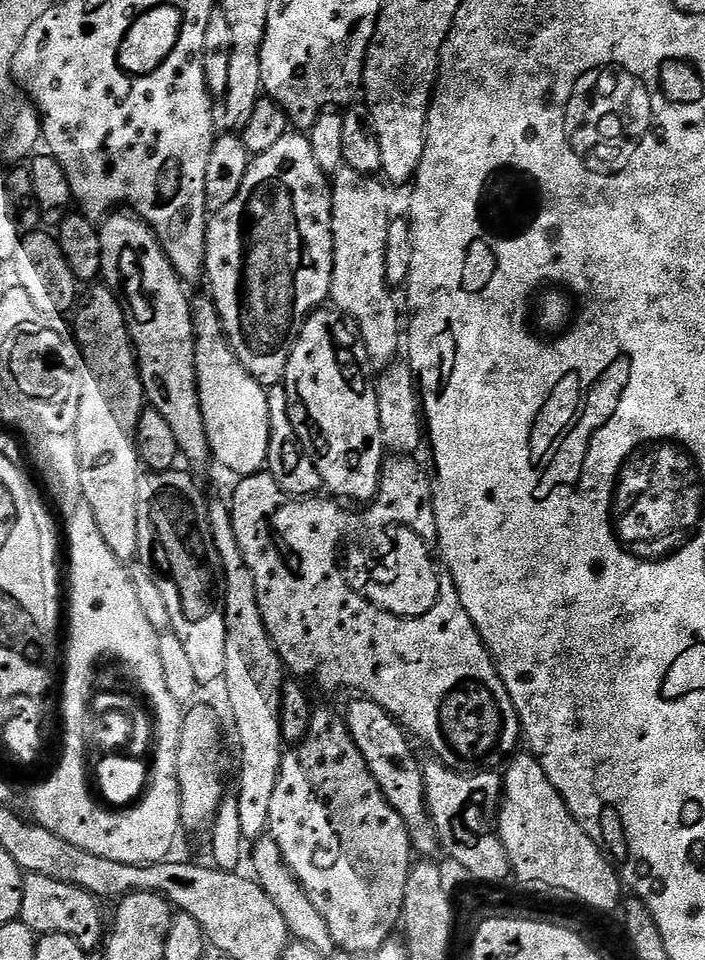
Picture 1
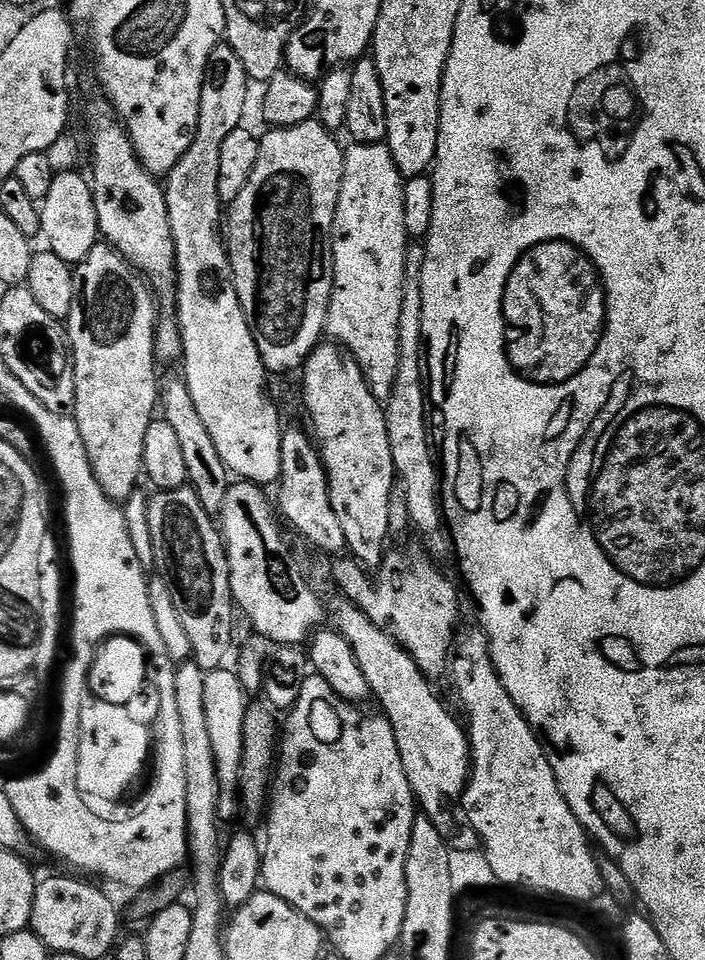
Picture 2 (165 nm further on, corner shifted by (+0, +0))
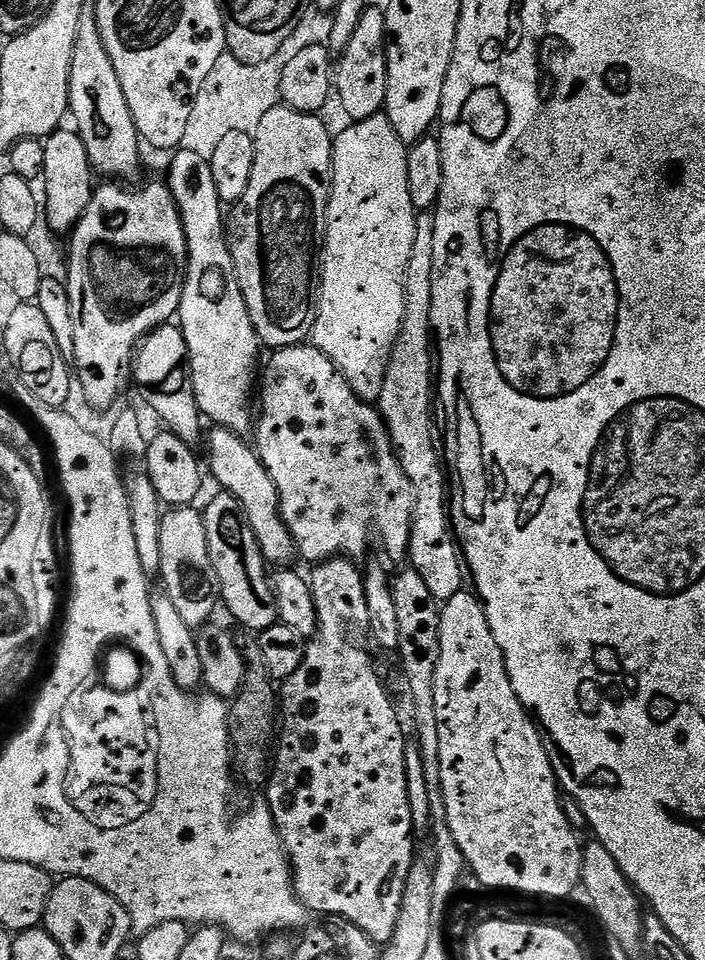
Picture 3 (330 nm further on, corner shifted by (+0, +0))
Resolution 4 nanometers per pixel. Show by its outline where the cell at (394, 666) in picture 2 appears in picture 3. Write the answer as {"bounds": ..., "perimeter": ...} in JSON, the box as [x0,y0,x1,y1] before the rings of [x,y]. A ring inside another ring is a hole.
{"bounds":[206,426,297,566],"perimeter":[[[219,426],[213,427],[207,433],[206,444],[208,440],[208,460],[206,456],[206,468],[212,476],[221,485],[223,491],[229,492],[230,495],[236,497],[236,501],[242,506],[244,516],[250,522],[250,530],[254,530],[254,538],[258,538],[258,546],[262,550],[265,561],[272,566],[288,566],[293,562],[292,559],[297,559],[296,543],[292,540],[290,530],[286,526],[286,522],[280,513],[280,499],[278,498],[278,490],[274,486],[274,478],[270,478],[270,474],[266,470],[266,466],[260,461],[256,455],[256,449],[251,443],[248,444],[237,433],[222,428]]]}

